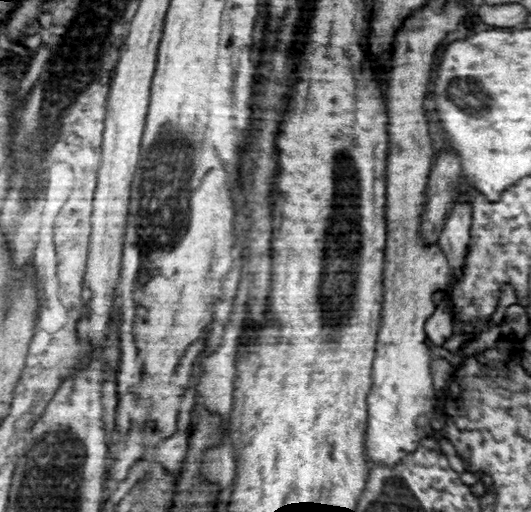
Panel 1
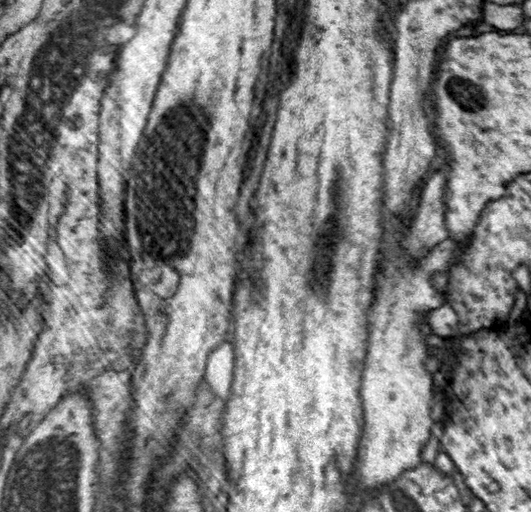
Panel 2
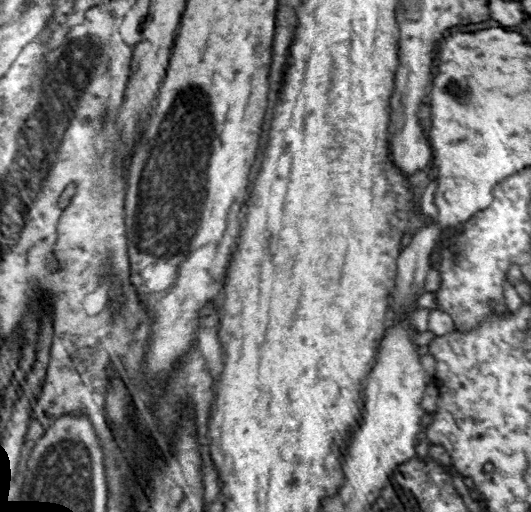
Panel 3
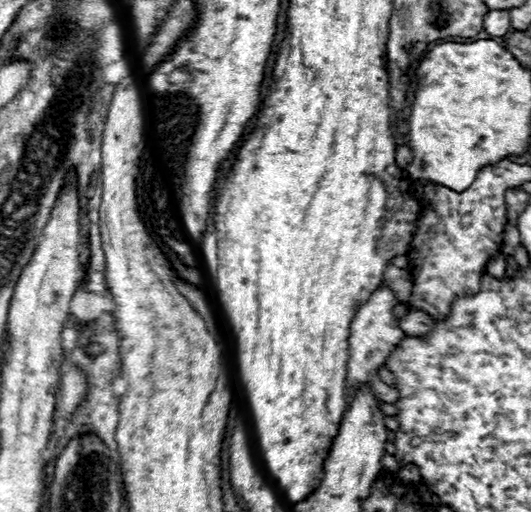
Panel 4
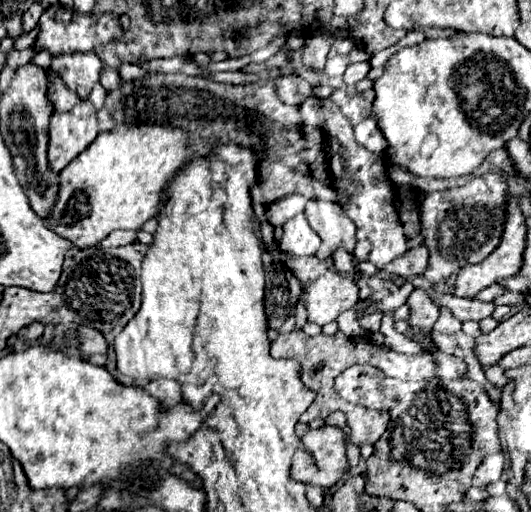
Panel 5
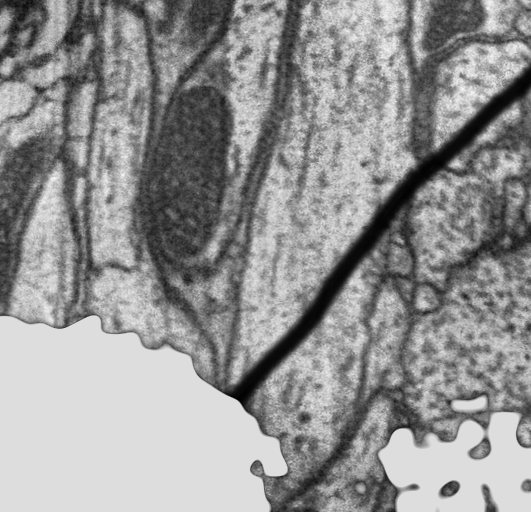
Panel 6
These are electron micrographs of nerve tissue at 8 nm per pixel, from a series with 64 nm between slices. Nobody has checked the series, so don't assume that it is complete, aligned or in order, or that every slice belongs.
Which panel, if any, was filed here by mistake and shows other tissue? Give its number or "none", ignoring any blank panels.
5

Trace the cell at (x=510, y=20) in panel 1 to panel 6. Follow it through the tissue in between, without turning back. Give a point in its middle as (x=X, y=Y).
(x=529, y=24)

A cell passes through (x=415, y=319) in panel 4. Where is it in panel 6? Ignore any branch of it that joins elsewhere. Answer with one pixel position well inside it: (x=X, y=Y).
(x=427, y=298)

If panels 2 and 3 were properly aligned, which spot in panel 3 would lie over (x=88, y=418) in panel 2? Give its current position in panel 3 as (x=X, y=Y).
(x=93, y=419)

